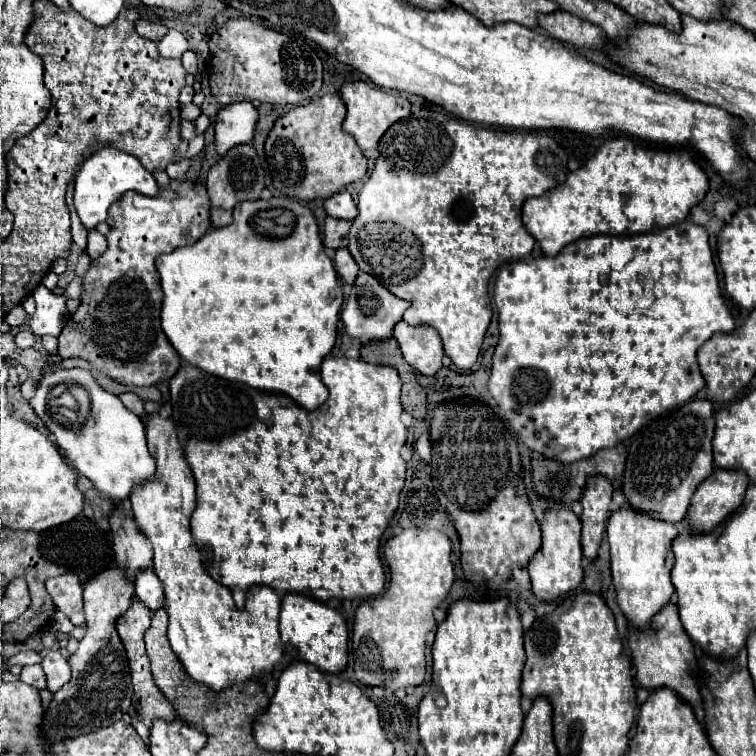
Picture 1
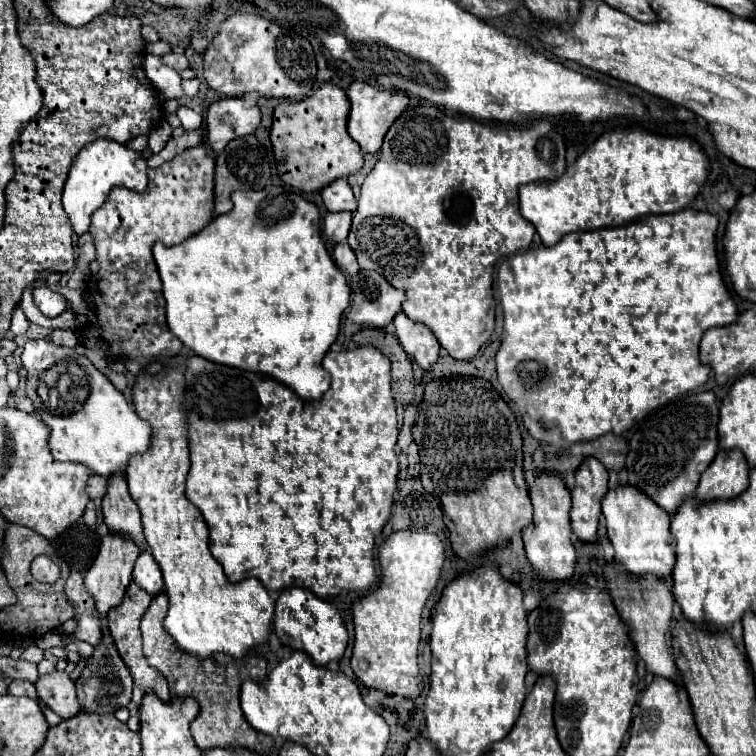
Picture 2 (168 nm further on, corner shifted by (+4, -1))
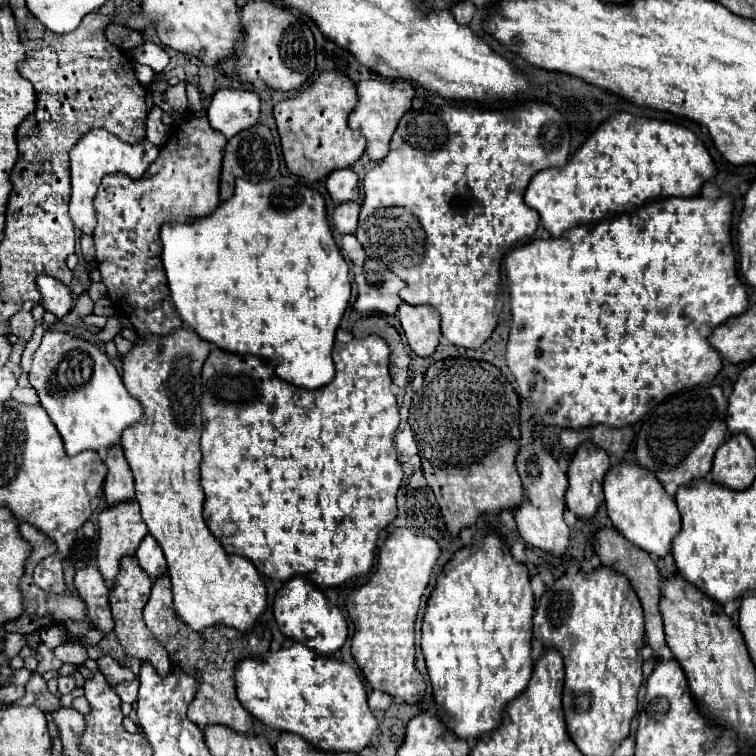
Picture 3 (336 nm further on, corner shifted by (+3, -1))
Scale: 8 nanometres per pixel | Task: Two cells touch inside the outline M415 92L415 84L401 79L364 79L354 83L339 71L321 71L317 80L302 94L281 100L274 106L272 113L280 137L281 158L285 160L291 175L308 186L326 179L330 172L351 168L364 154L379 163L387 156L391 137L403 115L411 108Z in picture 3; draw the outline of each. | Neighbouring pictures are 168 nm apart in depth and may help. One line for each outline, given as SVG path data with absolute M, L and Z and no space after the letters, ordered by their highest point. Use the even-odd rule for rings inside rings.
M321 71L317 80L302 94L295 94L294 97L275 104L272 113L280 137L281 158L285 160L291 175L295 175L309 186L326 179L330 172L351 168L364 155L365 138L359 131L350 130L348 126L349 114L355 109L357 101L356 83L352 79L339 71Z
M364 79L356 83L357 105L349 114L350 130L359 131L366 140L366 156L379 163L389 152L391 137L403 115L411 108L415 97L415 84L401 79Z

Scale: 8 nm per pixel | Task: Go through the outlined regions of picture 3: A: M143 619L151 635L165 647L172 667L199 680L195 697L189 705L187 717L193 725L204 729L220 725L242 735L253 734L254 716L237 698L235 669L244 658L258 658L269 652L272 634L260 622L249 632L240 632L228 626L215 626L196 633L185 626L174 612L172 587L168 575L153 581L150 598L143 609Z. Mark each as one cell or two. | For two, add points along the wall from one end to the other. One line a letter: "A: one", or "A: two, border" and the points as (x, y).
A: one

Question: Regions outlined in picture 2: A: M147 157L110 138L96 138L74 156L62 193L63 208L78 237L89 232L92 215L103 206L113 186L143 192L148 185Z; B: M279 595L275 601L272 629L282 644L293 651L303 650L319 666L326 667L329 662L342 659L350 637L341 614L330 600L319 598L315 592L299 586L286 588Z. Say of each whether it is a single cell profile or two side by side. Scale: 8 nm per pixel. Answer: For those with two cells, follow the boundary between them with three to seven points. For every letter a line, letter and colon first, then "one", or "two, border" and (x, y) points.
A: one
B: one

